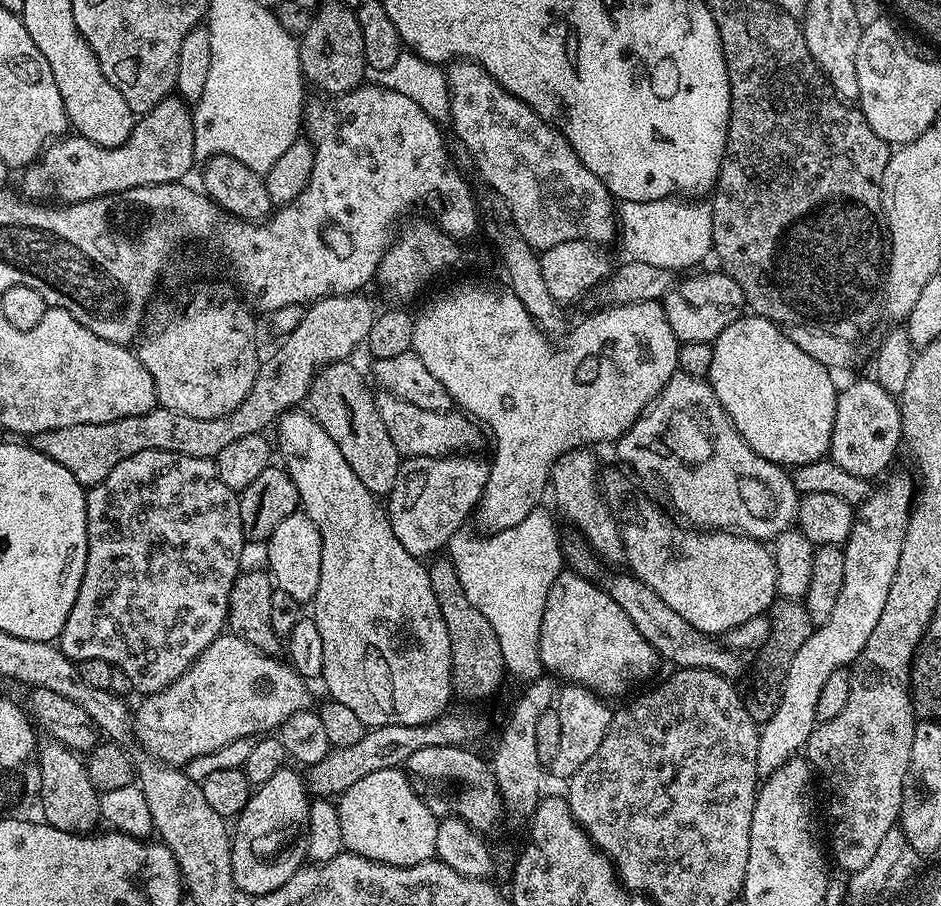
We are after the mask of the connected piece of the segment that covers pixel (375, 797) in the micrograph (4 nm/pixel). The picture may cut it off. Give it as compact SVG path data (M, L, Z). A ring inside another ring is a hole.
M400 768L374 770L374 774L366 774L366 778L358 778L354 786L340 793L336 809L338 818L342 822L342 842L347 851L390 866L414 866L435 857L438 817L432 811L429 801L427 799L424 801L412 789L411 783L413 784L413 781Z

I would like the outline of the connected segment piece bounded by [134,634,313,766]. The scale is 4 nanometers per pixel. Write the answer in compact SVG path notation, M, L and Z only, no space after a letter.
M222 634L218 638L214 638L214 642L210 646L206 646L206 650L203 654L201 654L170 687L163 688L160 692L153 692L145 695L143 699L141 699L144 701L138 706L135 705L134 736L137 741L140 739L141 746L148 751L147 755L151 757L151 759L162 764L183 766L202 754L210 754L214 750L222 750L222 746L230 746L230 742L234 742L235 740L247 740L249 738L259 737L261 734L275 733L280 725L286 722L292 714L296 714L299 711L306 711L313 707L312 692L308 689L308 684L309 681L305 679L305 677L299 676L296 673L296 669L283 659L262 654L254 646L250 646L250 642L246 642L242 638L231 634Z

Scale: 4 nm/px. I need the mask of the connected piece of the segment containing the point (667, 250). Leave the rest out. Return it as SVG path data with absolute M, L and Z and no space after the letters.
M669 198L654 202L623 201L618 208L618 236L624 239L627 255L638 262L647 262L649 266L662 266L679 270L692 268L713 255L711 203L683 204L683 199Z

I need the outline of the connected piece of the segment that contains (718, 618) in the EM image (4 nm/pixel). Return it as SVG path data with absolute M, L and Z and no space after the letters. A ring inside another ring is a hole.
M652 504L628 508L624 516L622 512L620 533L631 575L650 586L670 610L686 618L699 632L716 638L772 608L778 600L778 570L771 547L727 530L679 528L665 512Z

